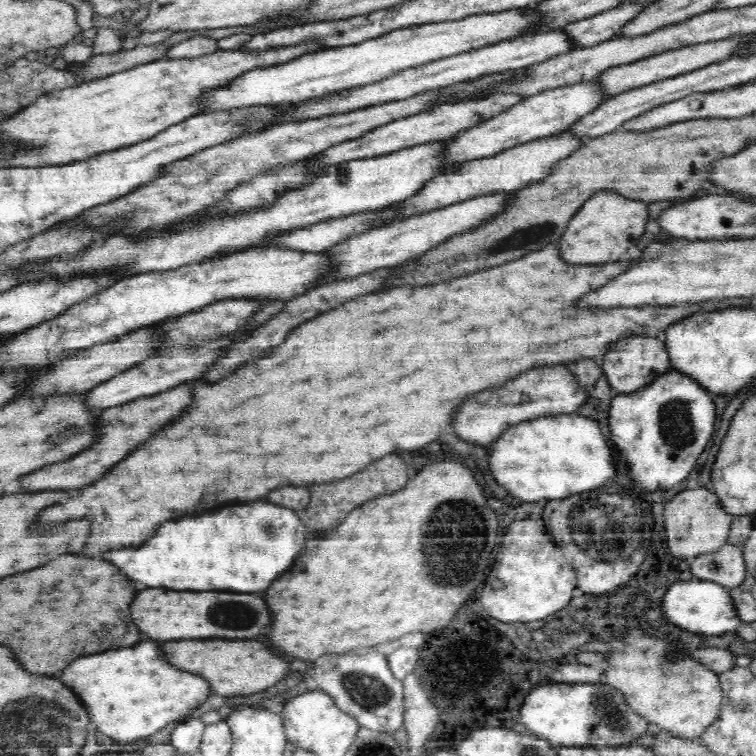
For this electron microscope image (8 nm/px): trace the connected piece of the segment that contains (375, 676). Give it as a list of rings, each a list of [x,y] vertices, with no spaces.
[[[382,648],[346,652],[346,654],[330,654],[316,660],[316,666],[306,670],[303,684],[309,690],[326,691],[336,703],[336,706],[356,719],[362,728],[368,728],[375,732],[393,733],[403,726],[403,681],[394,677],[388,660]]]

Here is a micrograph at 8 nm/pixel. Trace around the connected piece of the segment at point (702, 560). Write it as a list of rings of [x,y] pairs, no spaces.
[[[726,544],[718,552],[697,556],[692,564],[692,574],[700,580],[712,580],[728,588],[742,584],[747,575],[743,547]]]

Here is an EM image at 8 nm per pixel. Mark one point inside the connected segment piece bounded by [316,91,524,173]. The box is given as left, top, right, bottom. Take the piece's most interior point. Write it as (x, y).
(439, 123)

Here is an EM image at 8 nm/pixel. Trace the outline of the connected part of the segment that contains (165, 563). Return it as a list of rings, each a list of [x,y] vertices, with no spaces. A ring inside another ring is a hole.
[[[250,502],[224,508],[214,514],[198,518],[182,518],[178,522],[162,524],[156,534],[140,548],[108,550],[97,558],[116,564],[128,578],[146,586],[164,586],[172,590],[232,590],[232,592],[260,592],[280,578],[304,550],[306,526],[290,508],[280,508],[268,502]]]

